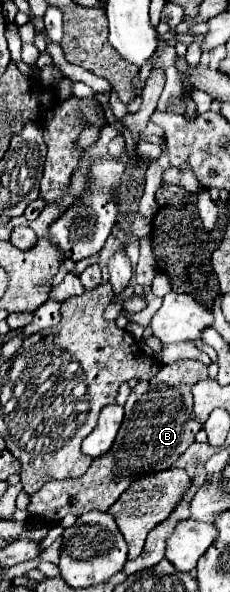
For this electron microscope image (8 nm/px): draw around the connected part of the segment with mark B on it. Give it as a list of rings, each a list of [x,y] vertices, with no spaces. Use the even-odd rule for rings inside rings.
[[[178,360],[166,364],[146,382],[138,382],[128,402],[126,416],[114,440],[114,446],[100,458],[94,458],[84,476],[72,480],[50,480],[32,494],[28,514],[32,524],[58,524],[66,514],[86,514],[90,510],[108,510],[120,494],[138,478],[172,468],[172,464],[194,442],[202,424],[196,422],[192,410],[192,384],[206,380],[208,368],[198,360]]]

